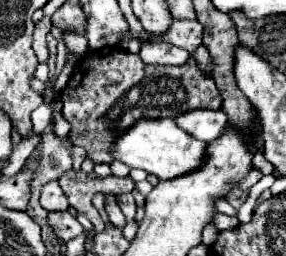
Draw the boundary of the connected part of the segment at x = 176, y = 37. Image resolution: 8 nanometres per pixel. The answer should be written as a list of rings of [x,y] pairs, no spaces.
[[[174,18],[170,28],[160,34],[160,36],[154,36],[150,34],[150,42],[168,42],[168,44],[176,44],[188,52],[194,52],[196,46],[202,44],[202,36],[204,36],[204,28],[202,24],[194,18],[194,20],[178,20]]]

